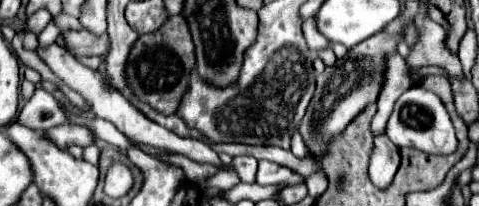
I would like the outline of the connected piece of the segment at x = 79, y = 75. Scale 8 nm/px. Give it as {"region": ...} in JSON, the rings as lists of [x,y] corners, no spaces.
{"region":[[[51,43],[49,47],[37,47],[37,55],[47,63],[47,67],[49,67],[59,79],[63,79],[71,89],[79,91],[79,93],[85,97],[85,101],[91,105],[91,111],[93,111],[97,117],[103,117],[103,119],[111,121],[123,135],[127,135],[127,137],[131,137],[131,139],[135,139],[135,141],[147,143],[147,145],[155,145],[155,147],[169,149],[169,151],[173,151],[173,153],[181,153],[181,155],[185,155],[185,157],[189,157],[189,159],[193,159],[193,161],[197,161],[197,163],[211,163],[211,165],[223,167],[223,163],[219,161],[217,153],[215,153],[209,145],[205,145],[203,141],[197,141],[197,139],[179,137],[179,135],[171,133],[169,129],[163,129],[163,127],[157,125],[155,121],[147,119],[147,117],[145,117],[139,109],[135,109],[121,93],[109,91],[109,89],[103,85],[103,77],[101,77],[97,71],[93,71],[93,69],[81,65],[71,53],[67,53],[67,51],[65,51],[63,47],[59,47],[57,43]]]}

